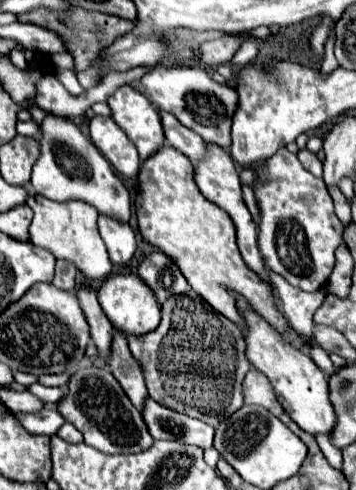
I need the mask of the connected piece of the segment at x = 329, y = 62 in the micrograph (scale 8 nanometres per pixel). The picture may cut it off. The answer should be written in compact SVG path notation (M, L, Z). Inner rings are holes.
M335 26L330 34L330 37L328 38L326 44L325 44L325 55L324 59L321 62L320 71L324 73L324 75L327 75L328 73L331 73L338 67L338 62L336 61L335 55L334 55L334 45L335 45Z

